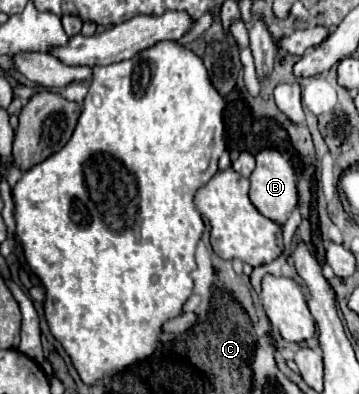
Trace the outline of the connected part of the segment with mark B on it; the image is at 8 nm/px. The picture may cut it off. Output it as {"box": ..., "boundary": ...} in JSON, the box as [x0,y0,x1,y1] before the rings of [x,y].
{"box":[250,150,298,226],"boundary":[[[262,150],[256,154],[256,168],[250,176],[250,200],[256,206],[256,210],[270,218],[272,222],[284,226],[288,220],[288,214],[298,202],[296,196],[296,174],[292,170],[292,164],[276,150]]]}

